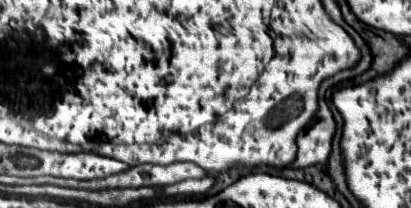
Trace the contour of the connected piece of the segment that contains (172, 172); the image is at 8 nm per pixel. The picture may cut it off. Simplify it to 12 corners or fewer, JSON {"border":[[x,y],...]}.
{"border":[[195,163],[135,165],[71,187],[165,187],[207,173]]}

